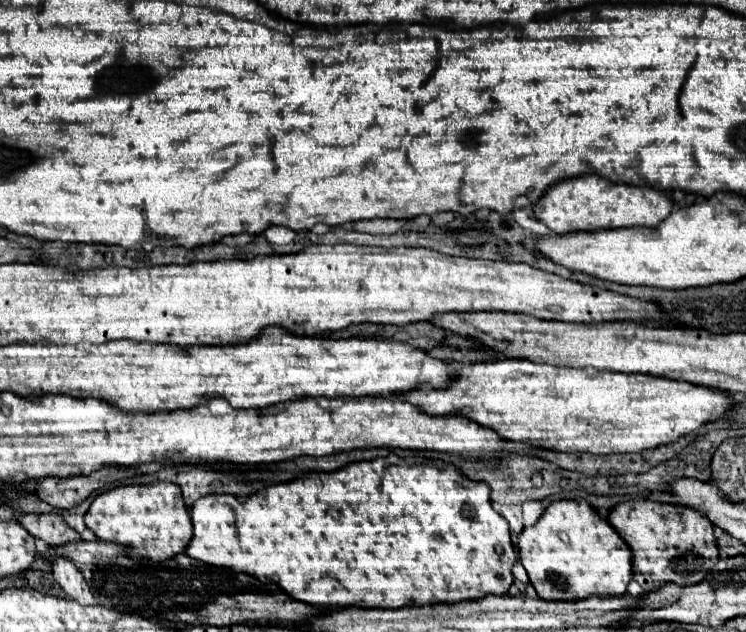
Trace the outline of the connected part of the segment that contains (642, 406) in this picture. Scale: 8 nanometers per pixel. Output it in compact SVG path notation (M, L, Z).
M528 359L470 363L456 371L446 389L422 385L400 395L426 415L462 415L496 431L506 441L522 441L562 453L638 453L670 443L722 417L730 397L684 381L600 371L594 367L554 367Z

